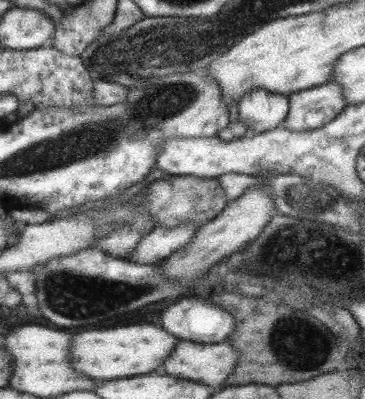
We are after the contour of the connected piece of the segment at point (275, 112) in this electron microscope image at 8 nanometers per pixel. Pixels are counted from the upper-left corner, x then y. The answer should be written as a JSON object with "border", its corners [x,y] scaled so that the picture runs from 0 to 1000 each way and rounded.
{"border":[[[688,223],[649,261],[655,303],[690,336],[734,331],[770,316],[795,268],[789,241],[723,223]]]}

